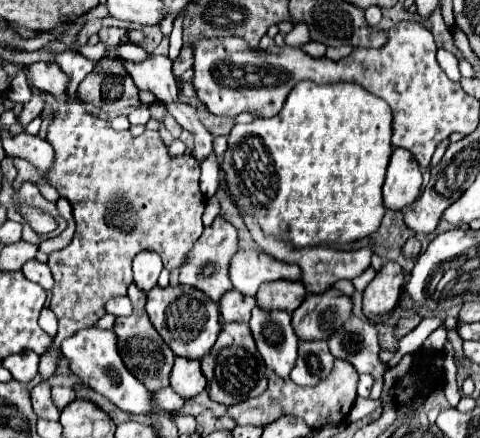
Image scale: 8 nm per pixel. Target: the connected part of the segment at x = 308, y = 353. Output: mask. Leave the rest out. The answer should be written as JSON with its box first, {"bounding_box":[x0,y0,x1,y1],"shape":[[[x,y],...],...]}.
{"bounding_box":[290,341,334,387],"shape":[[[300,341],[298,343],[298,359],[294,369],[290,371],[290,379],[296,385],[308,387],[326,379],[334,365],[334,357],[330,355],[324,341]]]}

